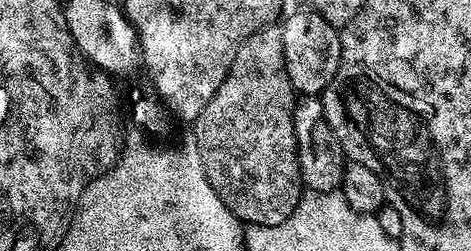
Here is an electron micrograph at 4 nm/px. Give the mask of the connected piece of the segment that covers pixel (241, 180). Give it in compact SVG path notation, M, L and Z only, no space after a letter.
M272 24L253 32L253 36L237 48L229 76L221 80L221 88L213 92L213 100L205 104L201 116L197 116L193 123L193 141L197 144L205 180L209 180L213 192L217 192L227 211L247 226L281 224L281 220L285 220L289 212L299 206L299 162L292 156L295 133L291 110L295 107L296 97L285 68L283 28L282 25Z

